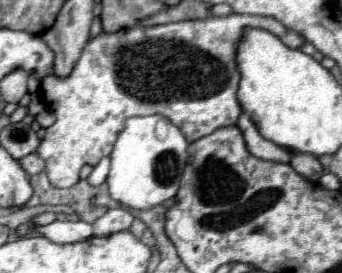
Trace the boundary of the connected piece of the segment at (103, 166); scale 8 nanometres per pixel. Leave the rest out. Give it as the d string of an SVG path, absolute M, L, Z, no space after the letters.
M103 157L103 159L99 161L99 165L93 169L93 173L89 175L87 181L89 181L91 185L101 185L101 183L105 183L107 173L109 173L109 157Z

